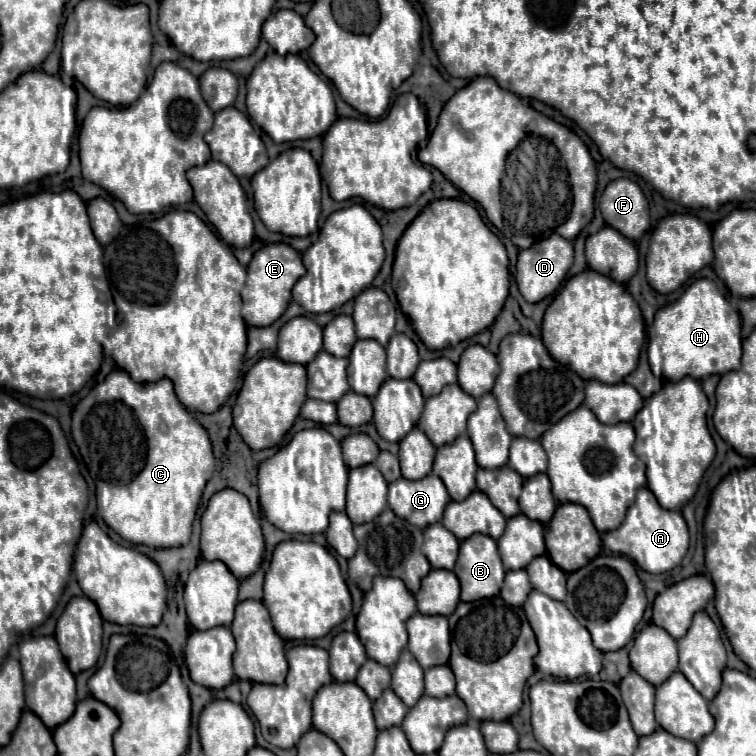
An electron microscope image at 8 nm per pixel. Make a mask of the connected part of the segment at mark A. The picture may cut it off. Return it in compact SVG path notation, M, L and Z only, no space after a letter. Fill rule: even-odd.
M640 488L634 504L628 508L624 524L612 532L606 532L602 536L602 542L604 542L604 548L608 544L610 552L628 556L638 568L650 574L662 574L682 562L688 550L688 528L680 512L668 512L660 508L652 492L648 488Z

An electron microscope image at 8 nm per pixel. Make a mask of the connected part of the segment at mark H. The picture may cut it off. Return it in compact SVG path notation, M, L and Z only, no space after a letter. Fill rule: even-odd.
M700 278L688 286L674 304L656 312L648 336L650 368L666 382L676 382L684 376L700 380L704 376L738 370L742 354L741 332L738 310L718 292L712 280Z

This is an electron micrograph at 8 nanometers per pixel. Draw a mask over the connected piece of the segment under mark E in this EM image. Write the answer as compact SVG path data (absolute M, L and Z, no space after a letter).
M268 244L262 250L258 250L252 256L252 262L248 264L248 278L246 278L246 286L242 290L242 318L248 326L268 326L272 322L276 322L288 302L290 302L290 292L292 286L296 284L296 280L300 276L304 276L306 268L300 260L300 252L296 252L292 246L288 244Z

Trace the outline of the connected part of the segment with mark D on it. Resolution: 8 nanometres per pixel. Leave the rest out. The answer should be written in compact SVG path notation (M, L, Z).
M562 236L544 238L544 240L532 244L528 250L520 250L518 264L516 264L516 284L518 284L520 294L526 298L526 302L536 304L536 302L544 300L546 296L554 294L562 286L562 282L572 266L572 258L574 258L572 242L564 240Z

